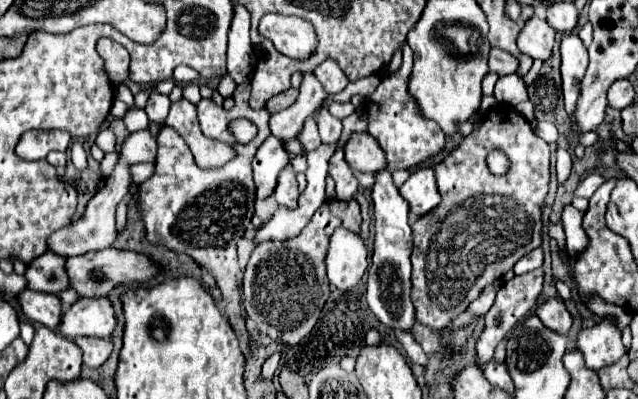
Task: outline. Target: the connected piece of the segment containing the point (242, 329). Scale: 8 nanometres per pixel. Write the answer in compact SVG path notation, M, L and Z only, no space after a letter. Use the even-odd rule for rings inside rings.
M243 84L243 86L237 86L235 94L233 94L233 100L235 100L235 106L231 110L225 110L221 106L217 106L213 100L201 100L197 106L201 106L201 132L211 138L211 140L219 140L219 142L225 142L229 144L231 148L235 148L235 158L231 158L227 164L219 166L219 168L199 168L189 146L185 144L185 140L177 134L177 130L173 130L171 126L163 126L157 134L157 158L155 158L155 174L145 180L143 184L139 184L139 192L137 192L137 210L141 214L141 220L145 224L145 234L147 234L147 240L151 244L163 244L165 248L169 250L175 250L175 252L181 252L181 254L187 254L191 256L199 266L207 268L213 278L217 280L217 288L221 290L223 298L229 300L229 304L226 307L226 316L233 316L232 328L237 334L240 342L241 350L247 358L251 348L251 339L245 326L245 314L240 311L239 302L241 300L241 292L239 292L239 286L241 286L241 280L237 278L239 276L239 264L237 264L237 242L243 238L247 226L251 224L251 218L253 218L253 206L255 206L255 198L257 198L257 190L255 190L255 182L253 182L253 170L251 170L251 162L255 158L255 152L257 148L263 144L263 140L271 134L269 132L269 114L265 108L261 110L255 110L249 106L249 94L251 94L251 84ZM231 118L249 118L255 126L257 126L257 136L247 144L247 146L241 146L235 142L235 138L227 132L227 124Z

